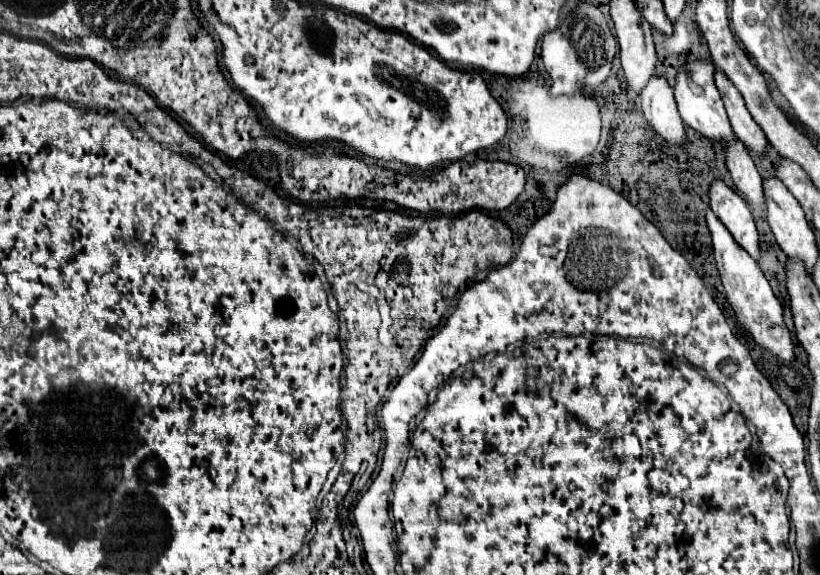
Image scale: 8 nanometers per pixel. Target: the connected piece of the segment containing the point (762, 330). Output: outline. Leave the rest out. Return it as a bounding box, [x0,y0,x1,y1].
[706,209,794,363]

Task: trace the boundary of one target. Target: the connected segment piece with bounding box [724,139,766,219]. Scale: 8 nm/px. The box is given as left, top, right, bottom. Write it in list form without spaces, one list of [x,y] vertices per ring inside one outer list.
[[[736,139],[732,147],[724,147],[724,151],[726,151],[726,165],[730,169],[736,189],[746,195],[752,211],[762,219],[766,219],[764,197],[762,197],[762,177],[752,161],[750,151],[744,147],[744,143],[740,143],[740,139]]]

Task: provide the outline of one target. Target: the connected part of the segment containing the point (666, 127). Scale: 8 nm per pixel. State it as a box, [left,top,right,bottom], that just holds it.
[640,75,684,143]

